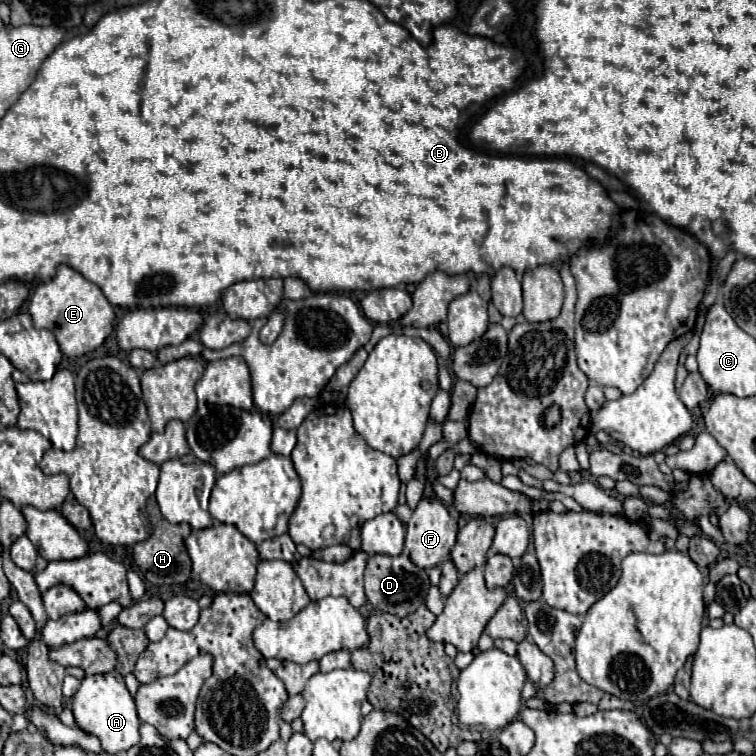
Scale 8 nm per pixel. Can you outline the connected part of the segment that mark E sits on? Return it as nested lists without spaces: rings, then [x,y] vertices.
[[[67,265],[57,267],[57,275],[49,283],[41,283],[29,299],[29,313],[35,327],[47,327],[59,341],[61,351],[67,357],[81,357],[95,351],[113,331],[115,309],[103,295],[103,291],[87,281],[79,271]]]

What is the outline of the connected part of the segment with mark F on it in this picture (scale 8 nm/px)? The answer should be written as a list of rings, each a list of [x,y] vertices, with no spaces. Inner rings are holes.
[[[421,499],[413,511],[411,521],[407,523],[405,549],[409,551],[409,557],[417,567],[429,569],[441,563],[449,555],[451,547],[455,545],[455,535],[457,535],[457,525],[451,519],[447,507],[439,499]]]

